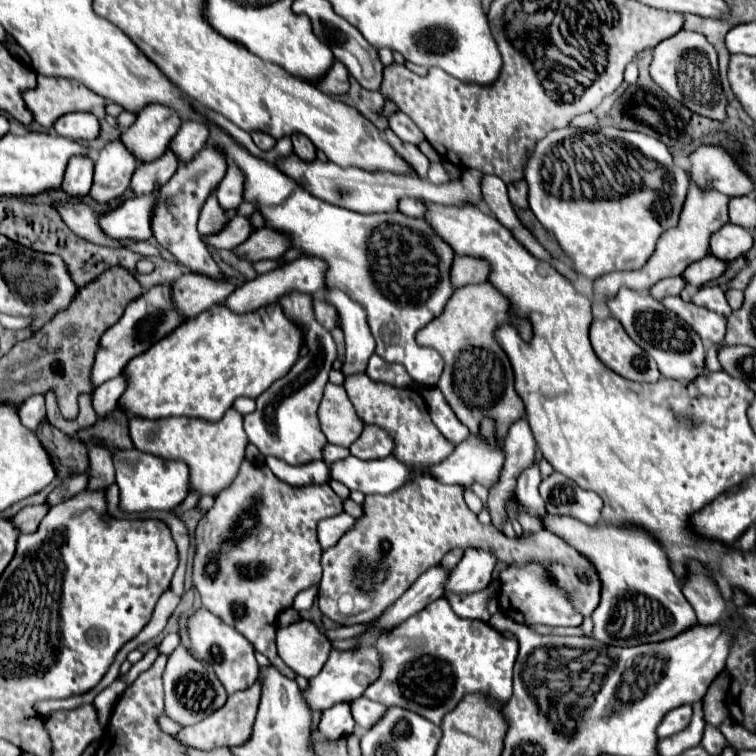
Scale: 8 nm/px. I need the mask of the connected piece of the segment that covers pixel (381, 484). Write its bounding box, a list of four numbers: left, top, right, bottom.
[330,456,410,496]

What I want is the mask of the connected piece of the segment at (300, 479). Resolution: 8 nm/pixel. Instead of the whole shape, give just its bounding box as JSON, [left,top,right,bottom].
[265,456,328,486]

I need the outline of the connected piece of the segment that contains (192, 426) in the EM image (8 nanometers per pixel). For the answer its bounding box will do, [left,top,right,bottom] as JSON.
[130,408,248,496]

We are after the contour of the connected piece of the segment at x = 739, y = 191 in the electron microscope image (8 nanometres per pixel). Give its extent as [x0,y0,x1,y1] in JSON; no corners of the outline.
[688,146,754,196]

